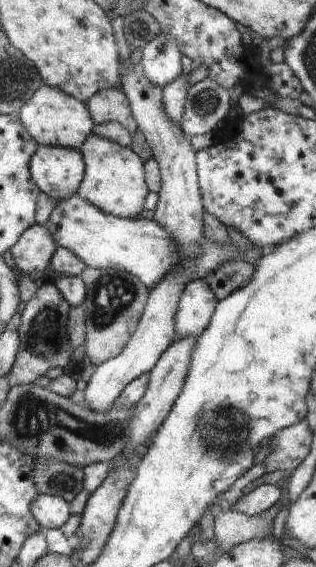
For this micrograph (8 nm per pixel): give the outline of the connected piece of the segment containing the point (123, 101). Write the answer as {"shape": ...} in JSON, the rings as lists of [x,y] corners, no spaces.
{"shape":[[[122,88],[97,92],[88,100],[93,120],[96,120],[98,125],[118,122],[133,134],[138,126],[135,126],[136,119],[131,116],[132,110],[129,110],[130,102],[127,102],[127,99],[128,97],[125,96]]]}

